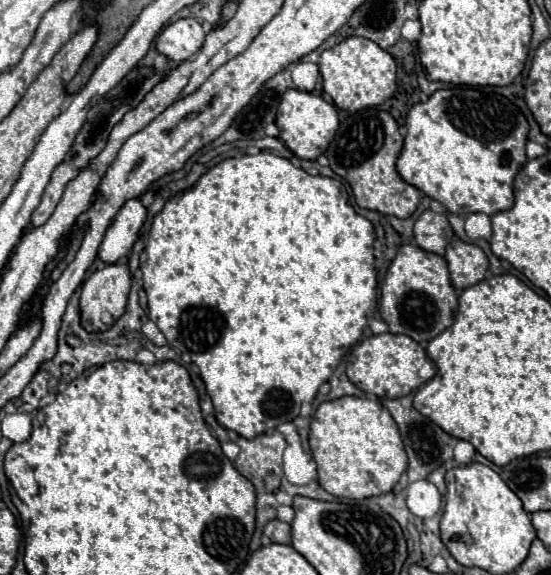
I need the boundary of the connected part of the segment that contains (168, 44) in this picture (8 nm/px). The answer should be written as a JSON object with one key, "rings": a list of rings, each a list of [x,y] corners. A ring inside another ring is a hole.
{"rings":[[[178,19],[164,27],[164,31],[158,35],[156,49],[164,53],[170,61],[180,63],[194,57],[202,49],[204,37],[206,33],[196,19]]]}

